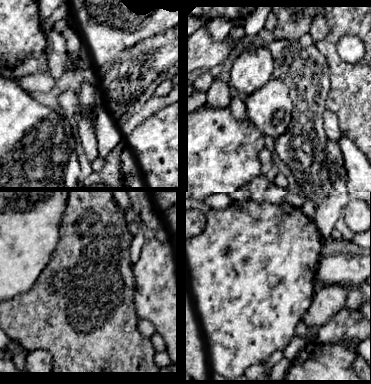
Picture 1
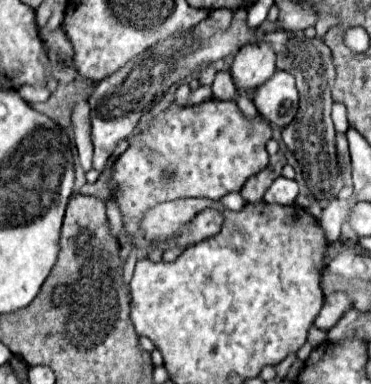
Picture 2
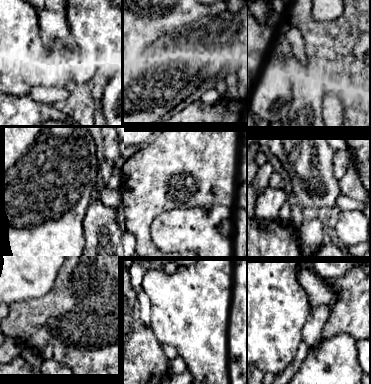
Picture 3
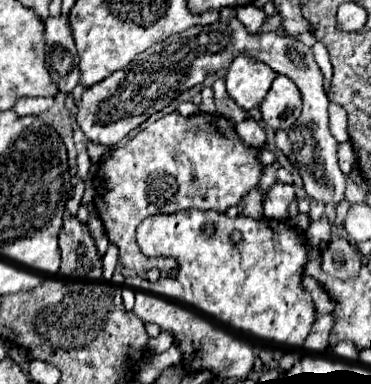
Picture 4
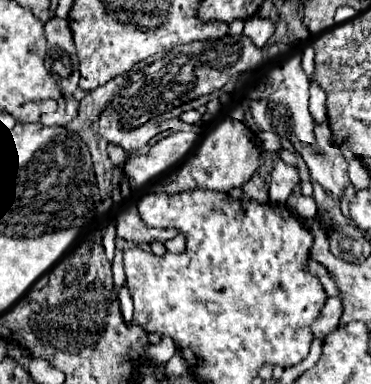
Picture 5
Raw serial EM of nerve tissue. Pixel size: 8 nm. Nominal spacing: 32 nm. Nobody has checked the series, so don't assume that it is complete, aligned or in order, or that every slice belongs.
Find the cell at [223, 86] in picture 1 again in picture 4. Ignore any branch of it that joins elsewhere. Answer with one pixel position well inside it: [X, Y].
[226, 106]

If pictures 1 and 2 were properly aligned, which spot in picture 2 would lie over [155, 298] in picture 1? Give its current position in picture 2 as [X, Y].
[151, 315]

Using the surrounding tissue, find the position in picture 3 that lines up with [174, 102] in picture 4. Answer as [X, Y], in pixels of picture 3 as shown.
[199, 92]

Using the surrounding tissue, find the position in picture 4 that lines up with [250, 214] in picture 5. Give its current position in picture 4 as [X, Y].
[244, 234]

